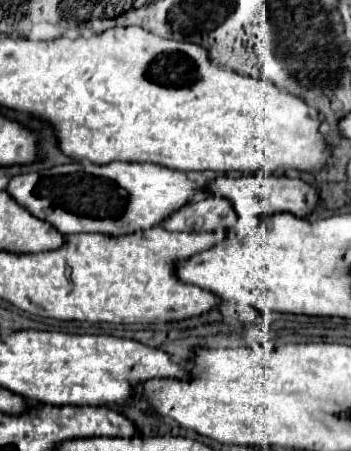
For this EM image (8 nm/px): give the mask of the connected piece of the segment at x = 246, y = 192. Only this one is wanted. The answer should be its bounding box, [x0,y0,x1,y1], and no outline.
[208,173,320,219]

